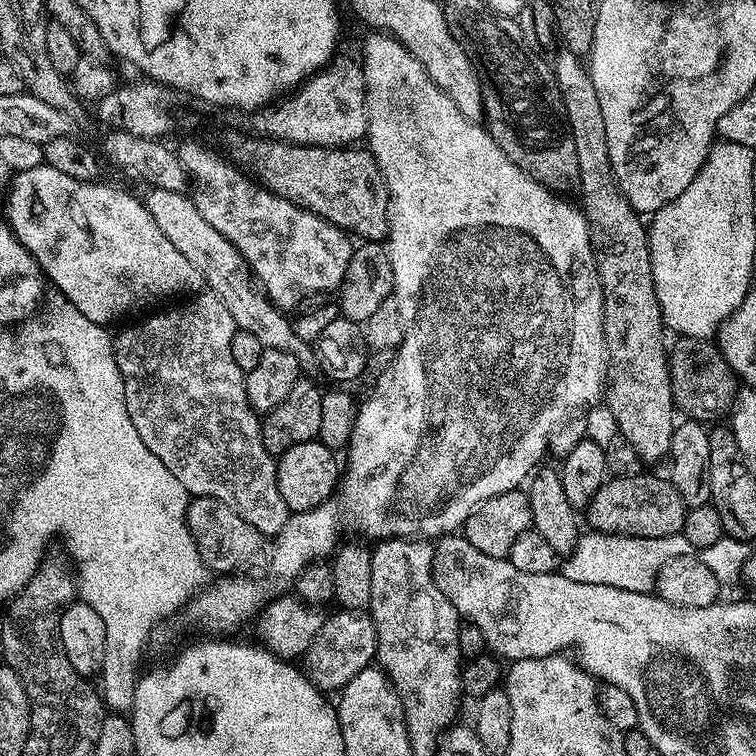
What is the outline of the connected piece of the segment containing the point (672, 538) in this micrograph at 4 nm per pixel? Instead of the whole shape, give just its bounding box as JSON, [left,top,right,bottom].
[562,530,690,593]

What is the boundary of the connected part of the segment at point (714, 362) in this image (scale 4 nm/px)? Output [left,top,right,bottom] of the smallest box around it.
[667,336,734,422]

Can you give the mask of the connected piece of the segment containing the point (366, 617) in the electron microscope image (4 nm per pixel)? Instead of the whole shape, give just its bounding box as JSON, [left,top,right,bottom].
[302,610,376,694]

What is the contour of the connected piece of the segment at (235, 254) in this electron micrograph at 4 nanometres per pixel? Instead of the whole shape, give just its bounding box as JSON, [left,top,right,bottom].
[144,187,313,364]

